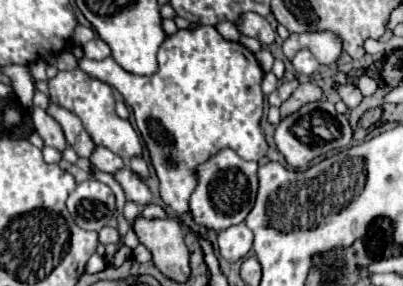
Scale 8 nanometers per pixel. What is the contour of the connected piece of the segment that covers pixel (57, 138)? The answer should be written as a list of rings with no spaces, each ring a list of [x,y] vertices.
[[[30,106],[28,108],[30,114],[32,114],[32,122],[34,122],[34,128],[36,132],[44,138],[44,142],[56,150],[64,150],[66,148],[66,138],[64,138],[64,132],[60,128],[60,124],[46,114],[46,110],[38,108],[38,106]]]

